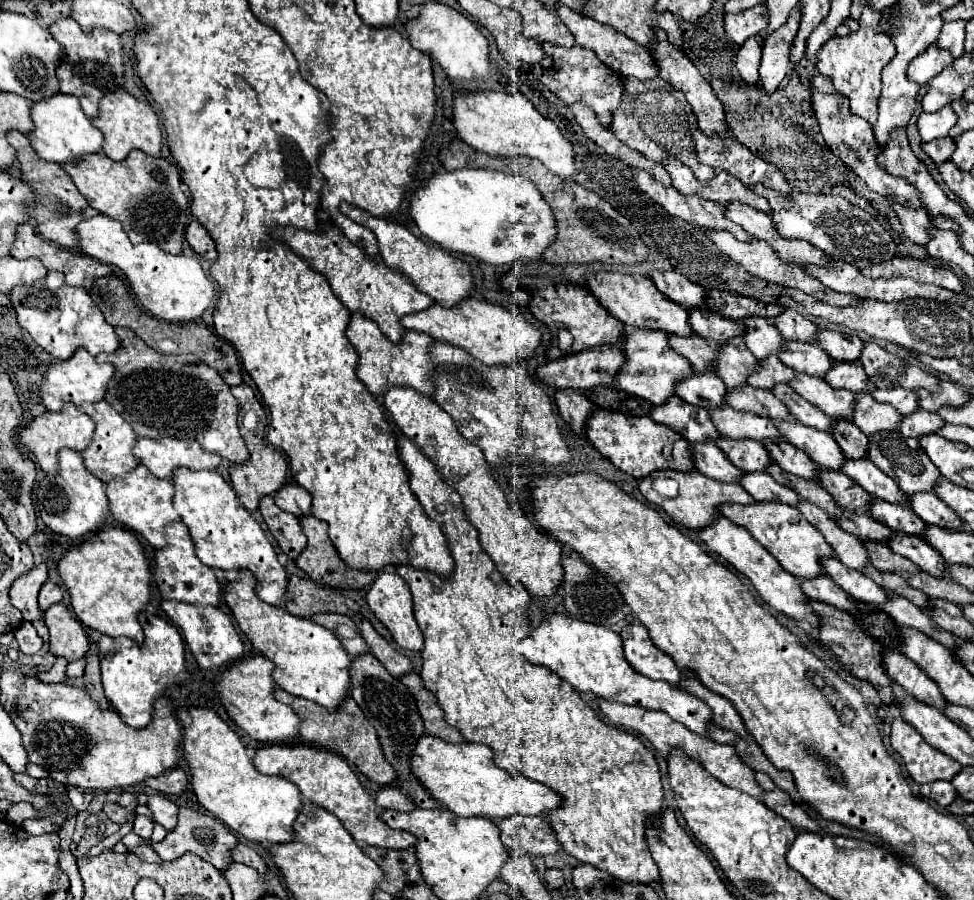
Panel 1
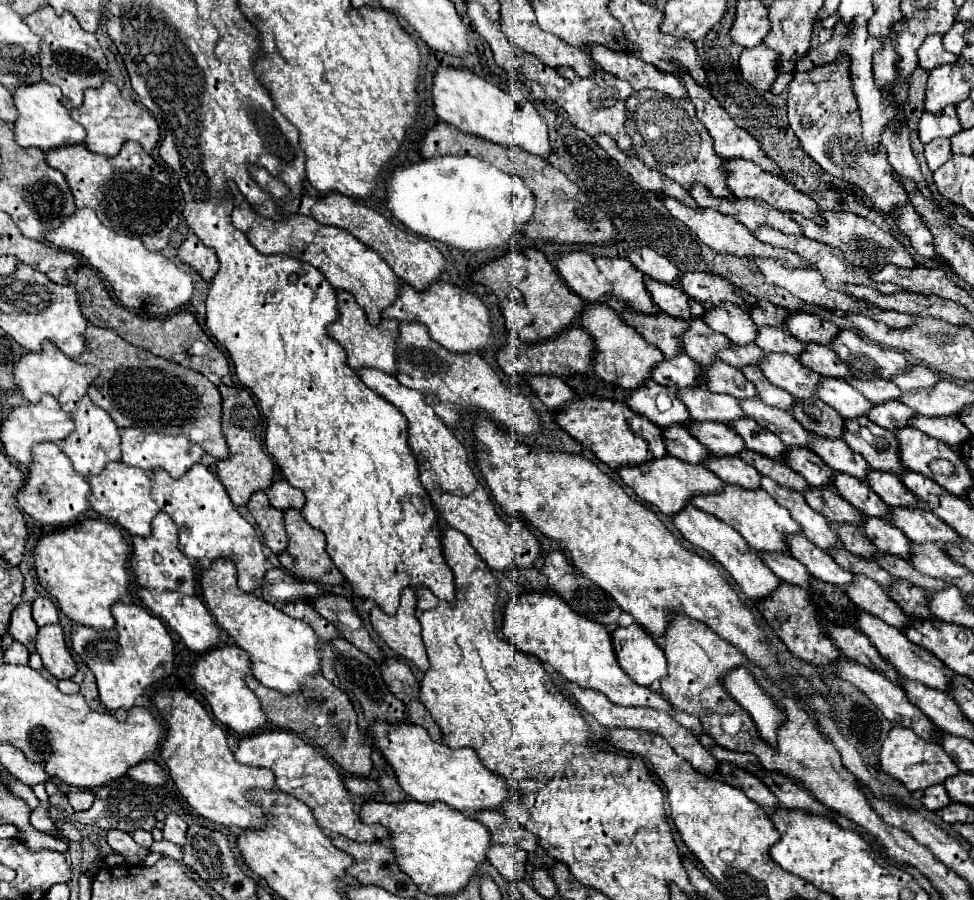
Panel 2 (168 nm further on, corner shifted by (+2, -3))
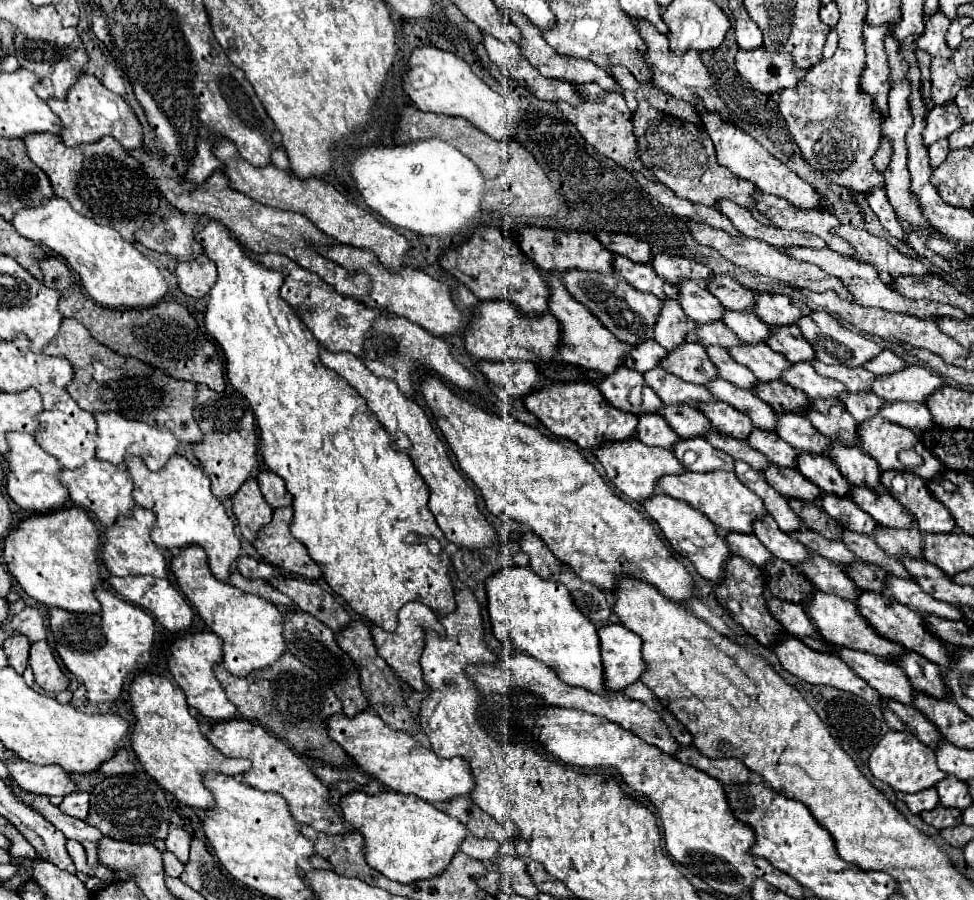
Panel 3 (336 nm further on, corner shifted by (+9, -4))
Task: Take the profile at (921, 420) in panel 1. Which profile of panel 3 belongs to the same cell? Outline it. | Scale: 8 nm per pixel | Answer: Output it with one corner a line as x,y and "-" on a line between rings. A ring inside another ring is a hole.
843,393
843,397
839,397
839,401
843,401
845,409
859,423
875,417
879,413
879,407
883,405
883,399
877,397
875,393

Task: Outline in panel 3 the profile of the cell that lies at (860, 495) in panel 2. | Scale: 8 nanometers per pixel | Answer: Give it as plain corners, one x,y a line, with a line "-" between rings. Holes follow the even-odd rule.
799,453
799,465
795,465
803,477
815,483
825,493
835,493
839,497
849,495
849,481
839,473
837,465
825,455

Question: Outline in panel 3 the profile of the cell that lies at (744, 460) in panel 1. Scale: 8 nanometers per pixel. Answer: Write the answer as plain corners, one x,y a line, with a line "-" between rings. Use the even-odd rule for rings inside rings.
661,405
659,415
679,437
701,437
709,429
707,417
693,405

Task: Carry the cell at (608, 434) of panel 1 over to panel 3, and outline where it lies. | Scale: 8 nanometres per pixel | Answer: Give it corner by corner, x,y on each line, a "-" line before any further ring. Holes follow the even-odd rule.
557,383
535,389
523,399
525,407
555,435
577,443
581,449
595,449
601,441
625,441
635,435
637,415
615,409
591,383

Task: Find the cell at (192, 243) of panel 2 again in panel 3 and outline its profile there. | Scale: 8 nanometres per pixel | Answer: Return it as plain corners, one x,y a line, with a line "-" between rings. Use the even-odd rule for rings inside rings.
199,255
195,261
177,263
179,289
189,297
205,297
217,281
217,267
207,255

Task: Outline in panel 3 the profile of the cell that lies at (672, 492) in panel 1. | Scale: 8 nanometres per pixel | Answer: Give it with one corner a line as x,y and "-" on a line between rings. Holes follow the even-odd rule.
629,437
625,441
607,441
607,443
599,445
597,449
593,449
593,453
605,467
605,473
611,479
611,483
621,493
625,493
629,499
635,499
635,501
643,501
643,499
651,497
655,493
657,479
661,475
671,475
671,473
683,471
683,465
677,461
677,457
673,455
671,449
667,451
663,447
643,445
637,437

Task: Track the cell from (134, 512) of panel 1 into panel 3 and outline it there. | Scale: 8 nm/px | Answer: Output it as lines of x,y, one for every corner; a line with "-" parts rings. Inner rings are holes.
93,459
87,465
81,465
79,469
61,469
59,471
59,479
61,483
67,487
69,497
75,505
95,513
95,517
103,523
103,525
113,525
117,515
129,515
131,509
135,507
133,501
133,481
127,469
119,469
109,461
101,461
101,459

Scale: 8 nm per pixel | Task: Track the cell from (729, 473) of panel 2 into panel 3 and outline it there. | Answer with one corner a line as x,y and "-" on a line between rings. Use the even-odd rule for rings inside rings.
703,437
681,439
679,443
675,443
673,453
675,453
675,457
677,457
679,461
683,461
685,451
689,451
689,449
697,453
697,461
691,463
691,465
687,465
685,469
689,469
689,471
703,471
703,473
705,473
705,471
715,471
715,469
733,471
733,459
731,459
727,453
711,447

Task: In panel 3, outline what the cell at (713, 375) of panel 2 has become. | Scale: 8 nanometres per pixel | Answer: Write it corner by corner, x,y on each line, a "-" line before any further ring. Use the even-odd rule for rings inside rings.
689,341
669,351
667,357
659,361
659,367
681,377
683,381
699,383
699,385
705,385
707,381
713,381
719,377
715,365
711,365
705,353
705,347
699,343
689,343

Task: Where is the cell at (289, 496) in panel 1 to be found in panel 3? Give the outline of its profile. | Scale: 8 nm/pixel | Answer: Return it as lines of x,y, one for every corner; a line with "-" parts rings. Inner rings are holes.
259,471
257,475
257,483
259,483
259,489
265,497
265,501
277,509
277,507
285,507
285,505
291,505
291,495
289,491
285,489
285,483
271,471

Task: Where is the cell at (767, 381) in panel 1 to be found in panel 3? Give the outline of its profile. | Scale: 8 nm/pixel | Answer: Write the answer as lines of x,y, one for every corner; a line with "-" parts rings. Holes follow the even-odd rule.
715,321
715,325
697,325
693,335
701,345
719,345
729,349
741,343
739,337
735,337
735,333
731,333
731,329
727,329
721,321

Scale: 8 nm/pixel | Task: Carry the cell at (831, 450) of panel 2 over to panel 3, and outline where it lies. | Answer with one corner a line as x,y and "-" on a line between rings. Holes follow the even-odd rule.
785,413
783,417
779,417
779,425
775,425
775,433
797,451
827,455
829,439
821,435
811,425
811,421
807,421
799,413

